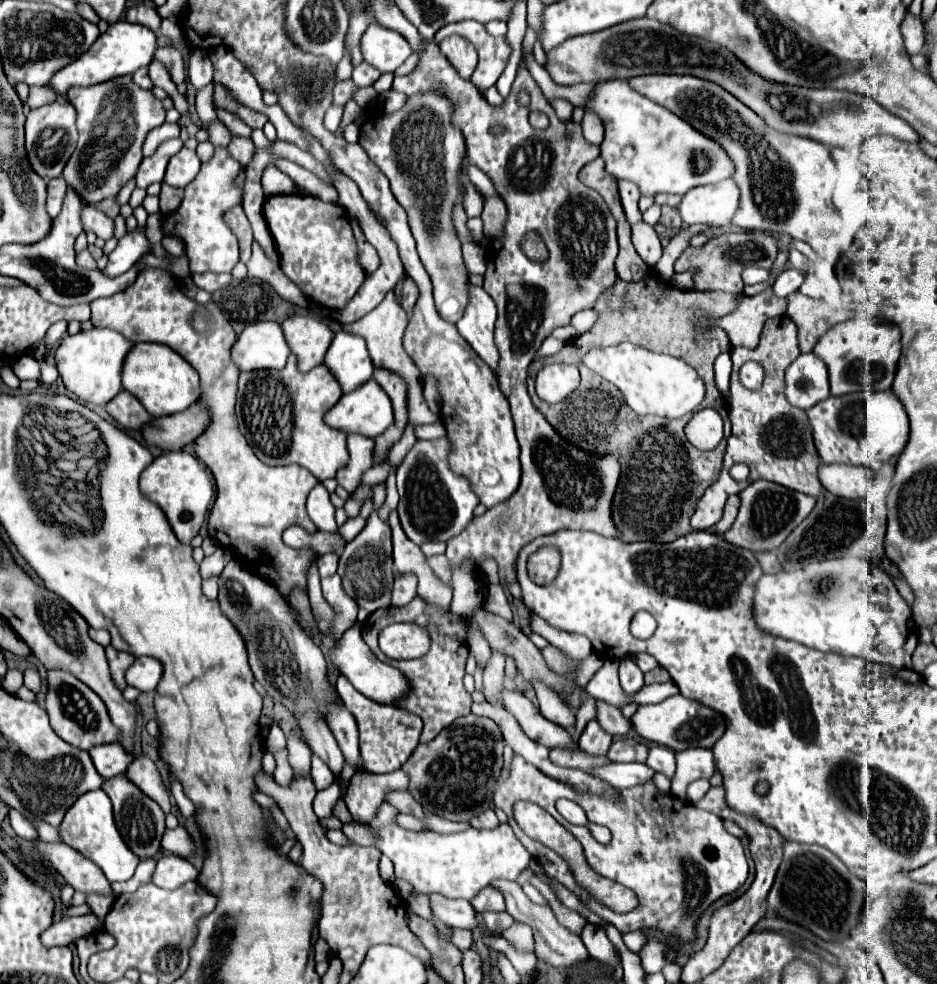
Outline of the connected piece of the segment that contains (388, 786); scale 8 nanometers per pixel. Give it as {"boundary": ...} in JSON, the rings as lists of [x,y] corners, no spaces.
{"boundary":[[[395,770],[389,774],[357,772],[347,788],[345,804],[355,822],[369,822],[375,816],[387,792],[407,790],[407,788],[409,788],[409,778],[405,776],[403,770]]]}

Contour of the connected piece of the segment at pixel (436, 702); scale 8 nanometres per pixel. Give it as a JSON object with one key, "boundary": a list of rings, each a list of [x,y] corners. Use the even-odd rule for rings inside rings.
{"boundary":[[[415,598],[411,604],[407,604],[403,608],[389,606],[389,608],[381,608],[377,612],[373,612],[365,620],[361,632],[363,632],[363,640],[373,650],[373,654],[381,662],[399,668],[405,674],[405,678],[409,680],[413,700],[395,700],[395,706],[401,710],[407,710],[411,714],[417,714],[423,720],[425,726],[423,726],[421,740],[419,740],[421,744],[431,742],[441,730],[451,726],[457,718],[467,716],[471,712],[471,698],[463,686],[463,668],[467,662],[467,644],[465,644],[467,632],[465,632],[465,622],[459,620],[455,614],[441,612],[441,610],[429,606],[427,602],[423,602],[421,598]],[[399,622],[417,624],[429,632],[431,646],[425,656],[415,658],[415,660],[391,660],[379,650],[379,642],[377,642],[379,632],[389,624],[399,624]]]}

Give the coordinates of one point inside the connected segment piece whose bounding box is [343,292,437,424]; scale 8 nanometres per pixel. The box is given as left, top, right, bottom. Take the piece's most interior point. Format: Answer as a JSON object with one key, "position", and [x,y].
{"position":[383,329]}

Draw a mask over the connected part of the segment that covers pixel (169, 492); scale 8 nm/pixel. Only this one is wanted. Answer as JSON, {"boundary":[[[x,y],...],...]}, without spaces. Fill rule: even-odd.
{"boundary":[[[185,450],[165,452],[157,456],[153,464],[149,464],[145,472],[141,472],[141,490],[149,500],[155,500],[155,504],[161,510],[165,510],[173,532],[177,532],[179,542],[185,546],[191,544],[191,540],[199,534],[199,530],[207,522],[207,514],[215,498],[215,488],[209,468],[197,456]]]}

